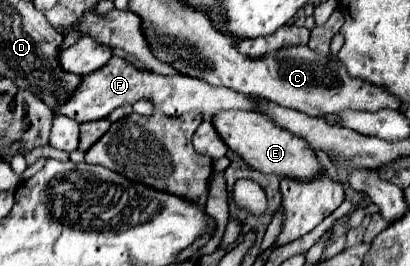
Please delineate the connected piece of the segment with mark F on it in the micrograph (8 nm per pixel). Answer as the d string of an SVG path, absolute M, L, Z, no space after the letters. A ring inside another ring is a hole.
M112 56L106 66L82 78L80 88L76 88L72 98L64 106L60 106L58 114L70 116L78 122L90 122L90 120L106 118L118 106L132 106L138 100L150 100L154 108L164 112L166 116L180 116L186 112L204 112L204 116L210 118L218 110L230 110L230 108L254 110L250 98L238 92L232 92L228 88L210 86L208 82L190 78L190 76L160 76L150 70L140 70L132 66L126 58Z

